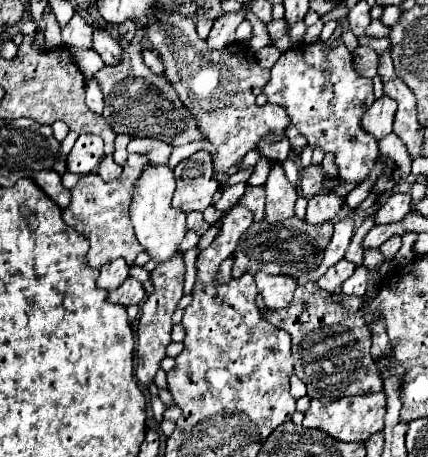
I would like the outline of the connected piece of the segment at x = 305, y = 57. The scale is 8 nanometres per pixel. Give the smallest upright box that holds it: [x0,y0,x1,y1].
[263,40,379,182]

